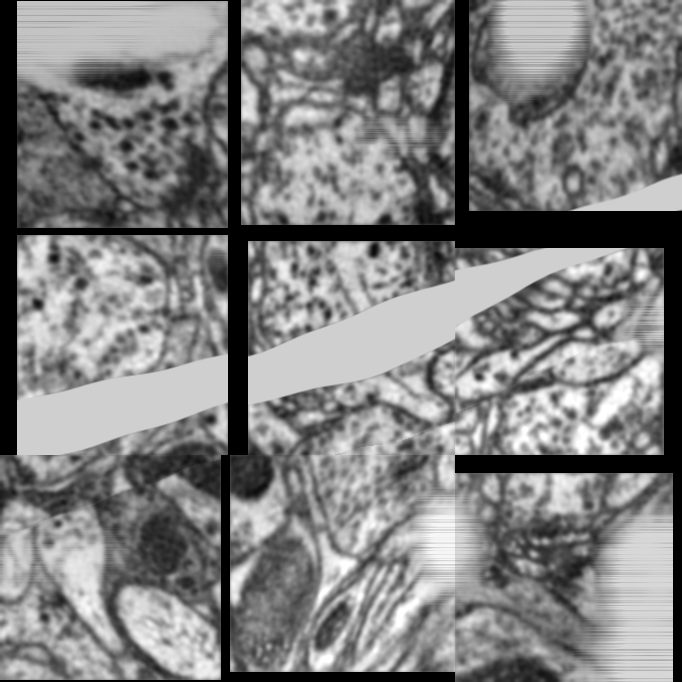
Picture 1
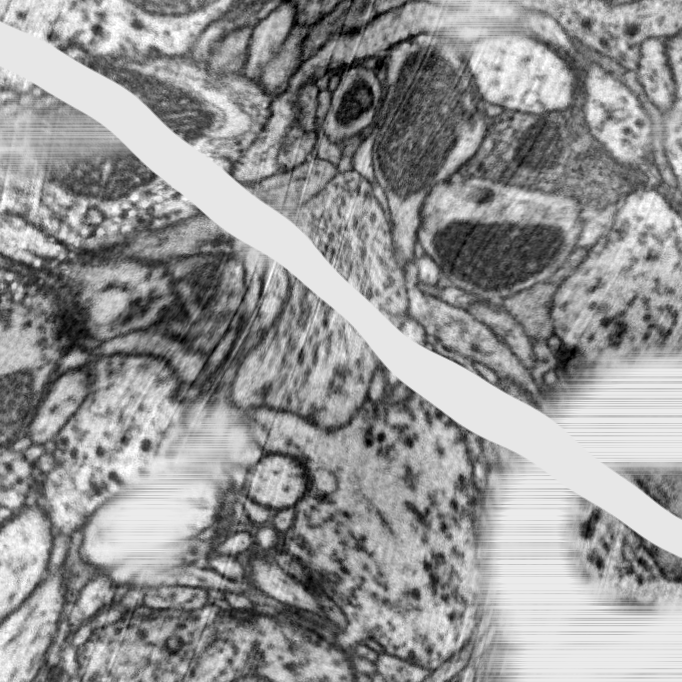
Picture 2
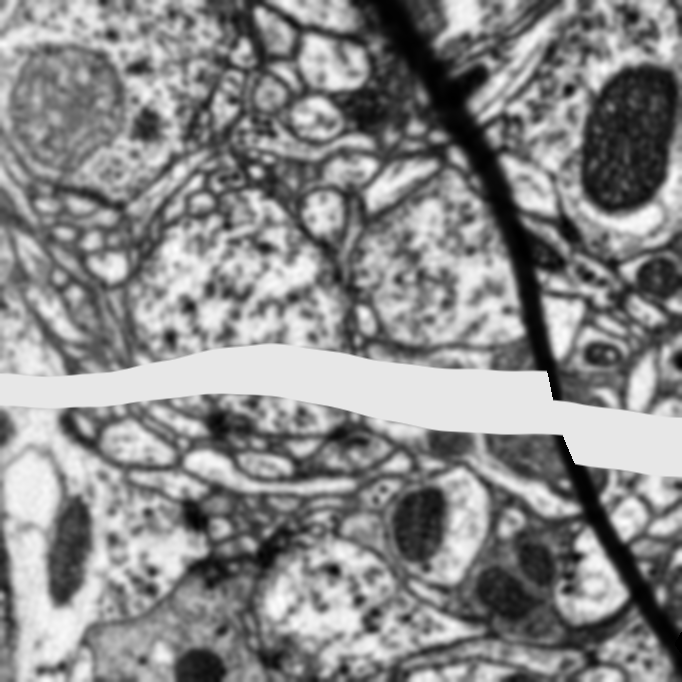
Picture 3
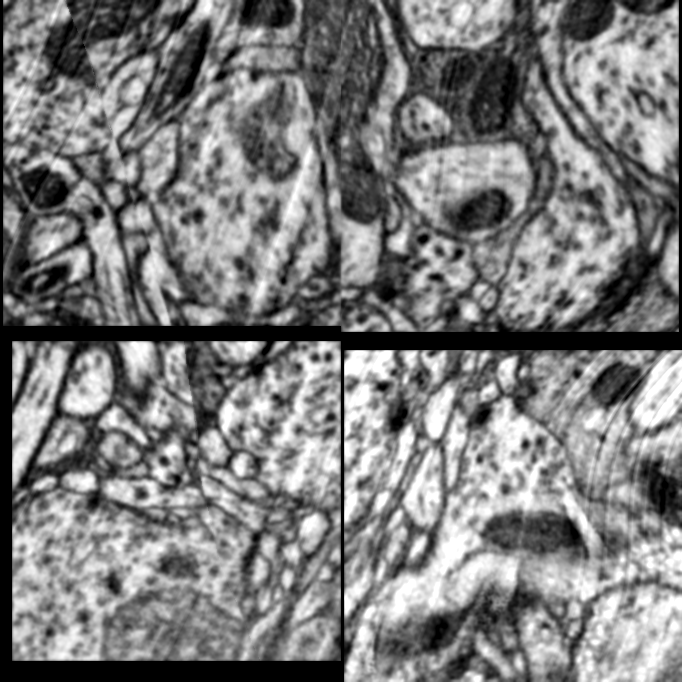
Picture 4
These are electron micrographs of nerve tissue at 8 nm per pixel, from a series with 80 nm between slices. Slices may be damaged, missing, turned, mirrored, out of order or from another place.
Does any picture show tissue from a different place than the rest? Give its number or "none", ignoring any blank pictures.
none

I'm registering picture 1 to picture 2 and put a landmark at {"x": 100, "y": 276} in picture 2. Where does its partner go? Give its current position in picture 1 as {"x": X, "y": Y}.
{"x": 570, "y": 601}

